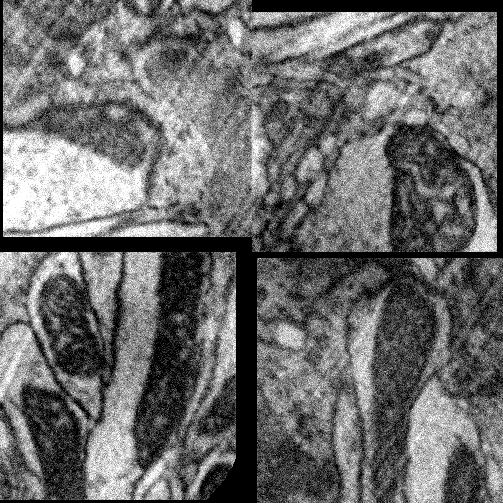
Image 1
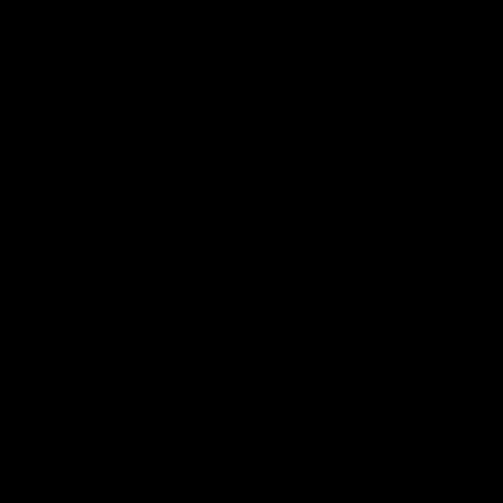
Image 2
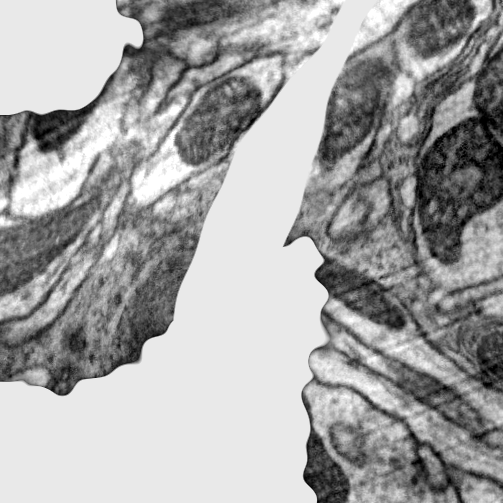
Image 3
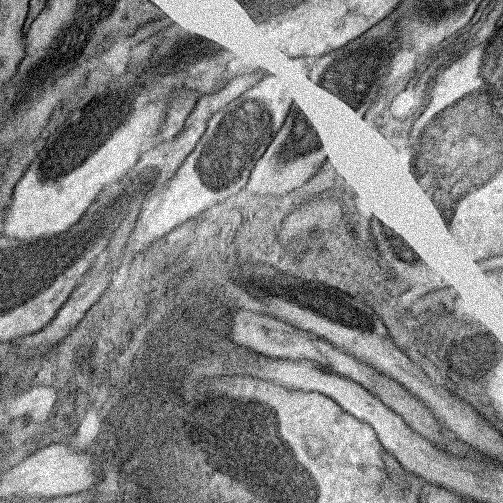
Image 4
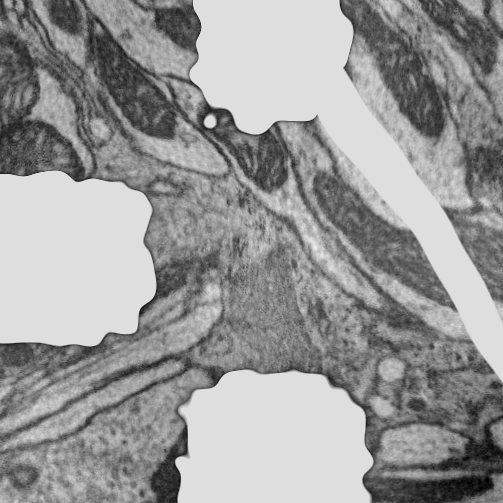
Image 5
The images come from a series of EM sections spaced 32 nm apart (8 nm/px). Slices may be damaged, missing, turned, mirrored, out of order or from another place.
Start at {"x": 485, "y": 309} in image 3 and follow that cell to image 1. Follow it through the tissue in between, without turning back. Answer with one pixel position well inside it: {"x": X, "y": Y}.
{"x": 310, "y": 161}

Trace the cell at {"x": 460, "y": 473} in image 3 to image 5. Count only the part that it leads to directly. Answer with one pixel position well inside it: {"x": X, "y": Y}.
{"x": 23, "y": 476}

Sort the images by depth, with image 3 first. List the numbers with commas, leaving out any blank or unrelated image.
3, 4, 5, 1

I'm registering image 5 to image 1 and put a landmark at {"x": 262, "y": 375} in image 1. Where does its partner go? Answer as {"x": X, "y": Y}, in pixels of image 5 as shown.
{"x": 330, "y": 360}

